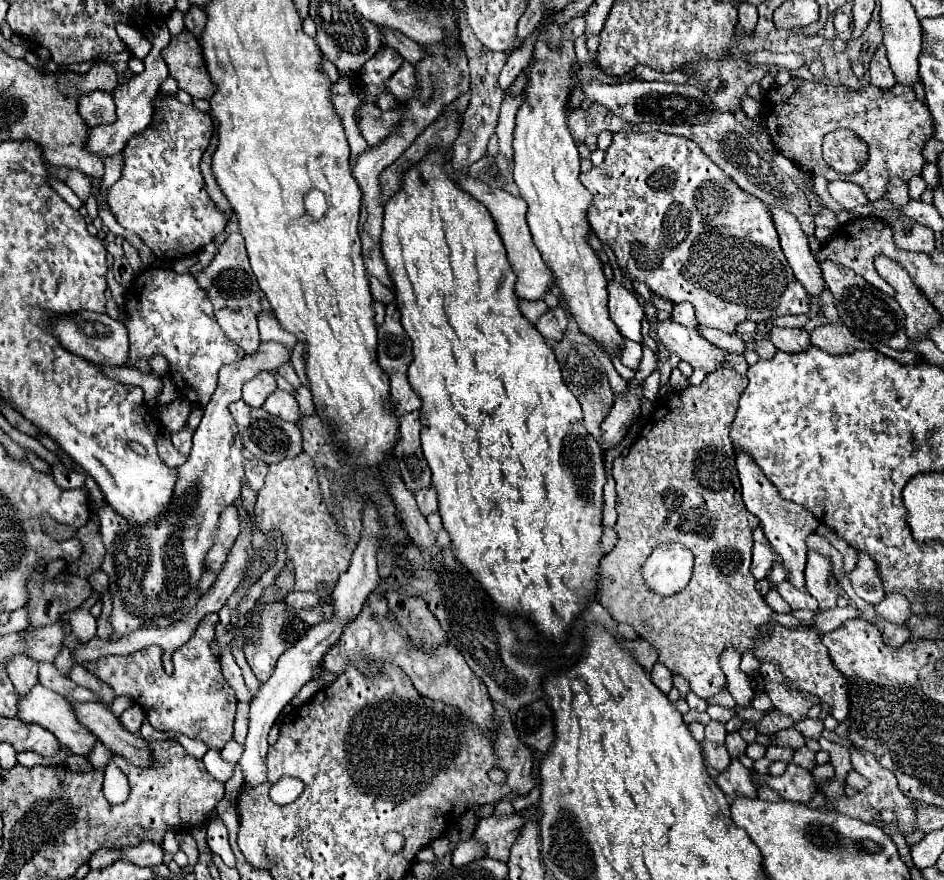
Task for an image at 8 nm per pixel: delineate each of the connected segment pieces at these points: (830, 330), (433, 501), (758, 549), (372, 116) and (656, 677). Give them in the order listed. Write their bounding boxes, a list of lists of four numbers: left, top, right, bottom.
[[810,324,872,354],[416,490,438,516],[752,542,774,580],[356,104,400,146],[650,662,672,694]]

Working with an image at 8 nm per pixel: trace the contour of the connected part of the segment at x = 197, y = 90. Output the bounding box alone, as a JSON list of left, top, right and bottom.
[162,30,214,98]

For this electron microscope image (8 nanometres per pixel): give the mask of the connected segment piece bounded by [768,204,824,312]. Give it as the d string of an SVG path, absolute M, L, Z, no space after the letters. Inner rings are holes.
M768 204L768 210L770 210L770 216L774 220L776 232L780 236L780 244L784 246L784 256L786 256L788 264L792 266L794 276L798 278L798 282L810 294L812 312L818 312L816 298L824 290L824 280L820 276L818 262L814 260L814 256L810 252L808 238L802 232L800 222L794 214L790 214L786 210L780 210L778 206L772 206L772 204Z

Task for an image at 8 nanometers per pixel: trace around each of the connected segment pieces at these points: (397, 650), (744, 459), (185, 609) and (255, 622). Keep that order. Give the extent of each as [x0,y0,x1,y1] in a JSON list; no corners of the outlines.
[[324,592,492,732],[736,452,818,590],[90,342,292,638],[244,602,304,684]]

